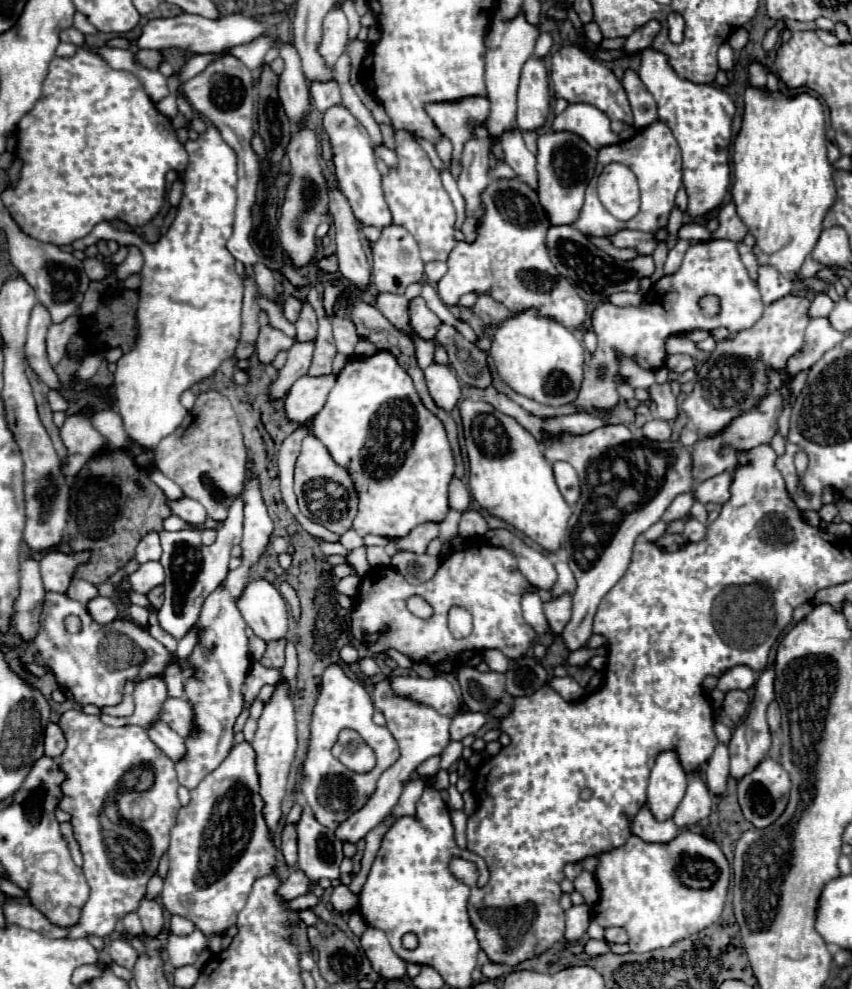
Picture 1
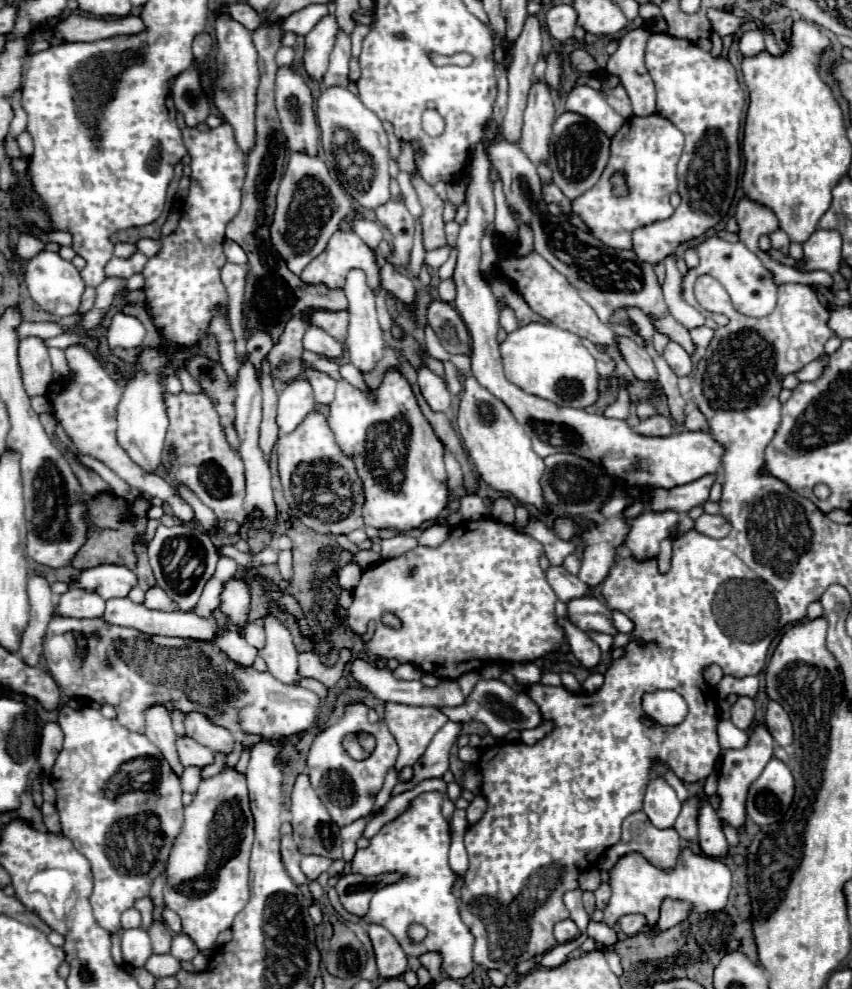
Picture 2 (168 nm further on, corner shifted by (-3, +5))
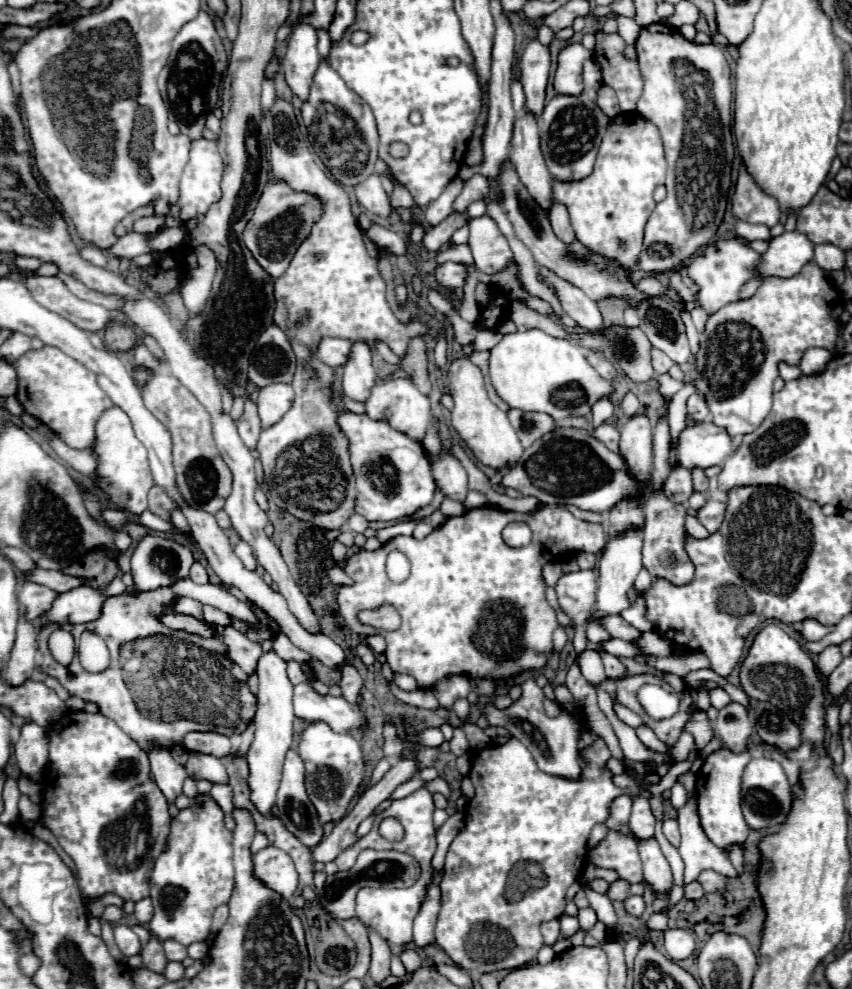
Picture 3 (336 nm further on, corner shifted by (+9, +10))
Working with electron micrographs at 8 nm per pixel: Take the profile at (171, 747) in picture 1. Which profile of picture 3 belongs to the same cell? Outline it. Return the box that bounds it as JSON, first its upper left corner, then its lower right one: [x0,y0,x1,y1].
[186,752,228,784]

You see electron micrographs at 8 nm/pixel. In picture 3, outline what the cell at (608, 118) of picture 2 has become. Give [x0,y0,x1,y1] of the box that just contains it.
[554,44,592,96]

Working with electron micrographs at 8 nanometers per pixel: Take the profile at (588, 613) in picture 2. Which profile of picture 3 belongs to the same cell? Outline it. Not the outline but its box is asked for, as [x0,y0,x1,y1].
[600,616,640,642]

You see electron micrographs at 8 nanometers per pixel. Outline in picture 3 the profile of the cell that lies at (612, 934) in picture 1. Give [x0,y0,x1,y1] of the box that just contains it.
[624,896,644,916]

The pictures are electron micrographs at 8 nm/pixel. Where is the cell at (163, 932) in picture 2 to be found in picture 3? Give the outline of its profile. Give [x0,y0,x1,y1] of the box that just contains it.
[142,938,166,972]

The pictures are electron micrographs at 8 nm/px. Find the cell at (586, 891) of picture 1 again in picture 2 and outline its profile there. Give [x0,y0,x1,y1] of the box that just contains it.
[594,883,612,909]

